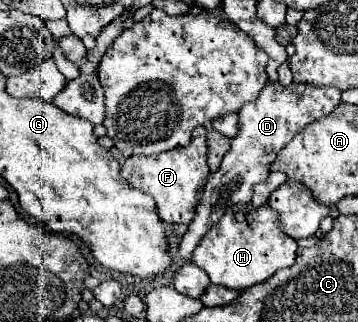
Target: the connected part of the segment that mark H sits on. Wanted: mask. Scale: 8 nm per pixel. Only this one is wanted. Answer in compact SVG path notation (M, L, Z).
M234 204L224 212L220 222L202 238L200 246L194 250L192 262L208 274L212 284L232 290L246 290L254 284L266 282L276 270L292 266L296 258L296 248L296 240L282 232L278 214L272 208Z

